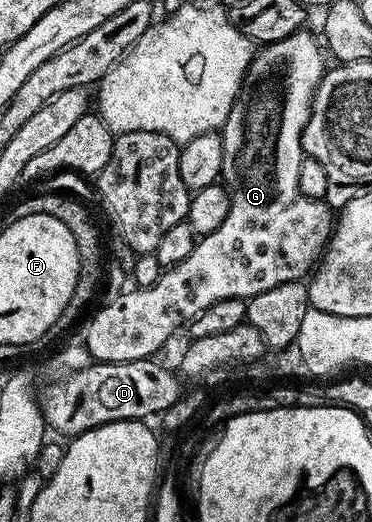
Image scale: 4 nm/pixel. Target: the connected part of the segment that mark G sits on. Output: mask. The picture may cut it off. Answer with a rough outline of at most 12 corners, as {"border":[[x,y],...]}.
{"border":[[323,48],[250,60],[220,128],[224,225],[90,319],[99,363],[208,305],[305,280],[334,230],[300,189]]}

